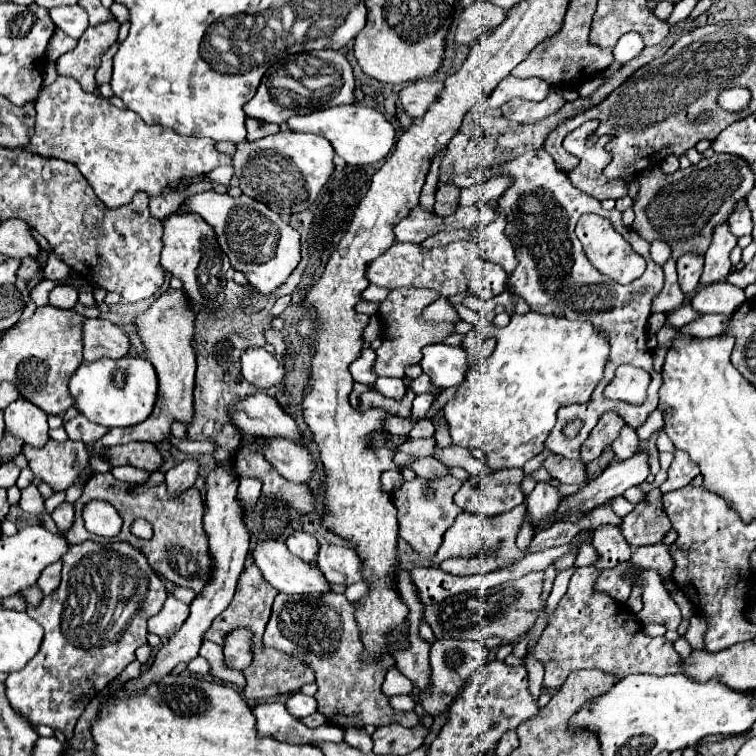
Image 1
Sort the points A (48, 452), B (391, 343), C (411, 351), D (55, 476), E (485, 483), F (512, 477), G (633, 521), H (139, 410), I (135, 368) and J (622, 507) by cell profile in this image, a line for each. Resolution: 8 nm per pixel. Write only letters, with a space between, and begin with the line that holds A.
A D
B C
E F
G
H I
J

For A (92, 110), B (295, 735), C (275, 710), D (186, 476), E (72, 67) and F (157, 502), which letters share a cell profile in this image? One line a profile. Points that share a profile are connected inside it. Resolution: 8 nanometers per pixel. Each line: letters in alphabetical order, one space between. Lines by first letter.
A
B C
D
E
F

